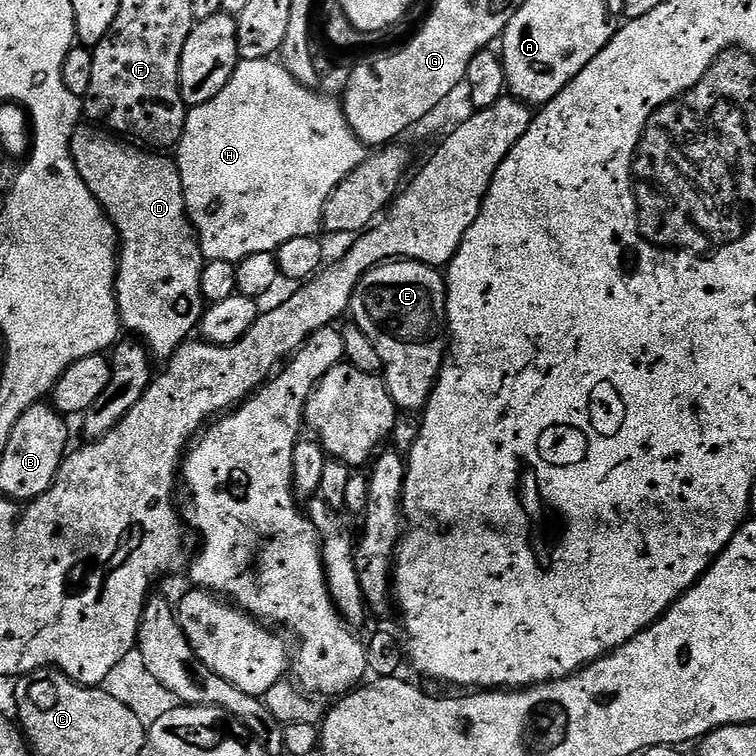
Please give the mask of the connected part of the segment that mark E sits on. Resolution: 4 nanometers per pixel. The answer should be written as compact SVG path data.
M390 260L377 264L356 284L352 291L350 316L354 324L374 342L374 350L378 350L378 358L382 365L382 379L387 387L390 398L397 409L412 414L423 409L428 403L432 387L436 385L436 377L440 375L442 367L442 352L435 348L428 339L436 328L436 320L443 321L446 313L444 301L446 299L446 280L440 276L431 264L419 264L417 260Z

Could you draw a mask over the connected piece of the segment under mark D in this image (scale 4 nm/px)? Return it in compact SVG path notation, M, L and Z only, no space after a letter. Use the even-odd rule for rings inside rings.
M81 126L76 129L72 135L72 157L78 166L78 174L82 174L82 182L90 186L96 201L104 208L104 213L112 219L112 224L116 228L118 244L118 263L116 265L116 308L120 311L120 322L125 329L133 332L133 337L143 340L148 350L161 360L171 359L173 353L177 351L181 344L185 343L191 334L195 333L200 326L200 317L204 315L206 301L200 292L200 275L204 273L205 259L204 253L200 250L200 241L196 239L196 230L192 226L192 220L188 217L188 207L186 198L182 190L182 178L180 177L180 168L176 165L175 159L171 155L161 154L156 150L145 150L132 142L125 142L107 131L101 130L96 126Z

